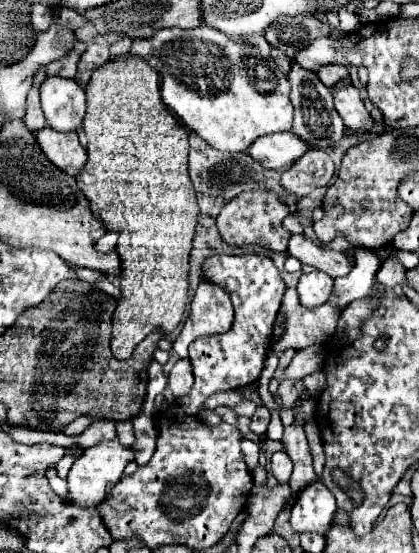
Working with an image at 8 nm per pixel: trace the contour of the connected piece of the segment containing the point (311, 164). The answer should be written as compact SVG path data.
M308 150L284 174L282 186L298 198L308 196L314 188L326 186L334 176L334 162L324 150Z

